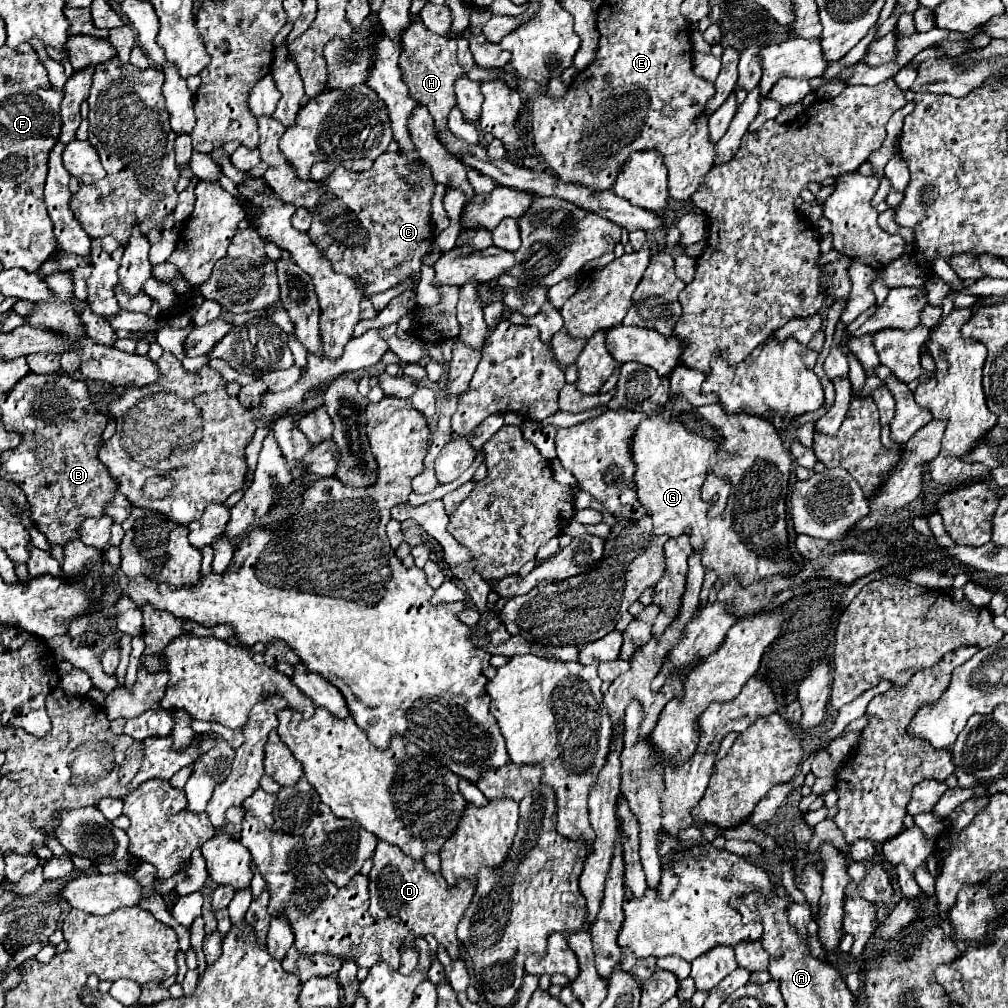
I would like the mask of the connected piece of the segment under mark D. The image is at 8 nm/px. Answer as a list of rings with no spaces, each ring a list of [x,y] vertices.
[[[378,842],[376,854],[372,856],[372,872],[370,872],[370,914],[384,918],[400,918],[412,938],[404,944],[402,950],[402,962],[400,972],[410,974],[412,968],[418,962],[418,954],[412,946],[412,940],[420,934],[432,934],[438,944],[442,944],[452,958],[458,958],[458,938],[456,938],[456,924],[460,922],[462,914],[466,912],[470,900],[474,896],[474,882],[468,878],[460,878],[454,886],[446,884],[442,874],[430,872],[422,860],[414,860],[410,856],[404,856],[398,846],[392,846],[388,842]]]

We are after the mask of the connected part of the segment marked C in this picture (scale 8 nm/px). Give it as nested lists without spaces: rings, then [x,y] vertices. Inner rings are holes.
[[[260,116],[258,126],[258,150],[268,164],[264,182],[284,202],[310,210],[310,238],[322,246],[322,254],[334,262],[334,270],[358,278],[358,282],[366,286],[366,296],[396,286],[408,274],[420,274],[422,256],[432,246],[430,198],[434,180],[426,164],[414,168],[400,152],[384,152],[366,172],[348,172],[340,166],[326,182],[302,182],[278,150],[278,140],[286,132],[286,126],[272,116]],[[414,170],[422,176],[422,182],[416,188],[408,184],[408,176]]]

